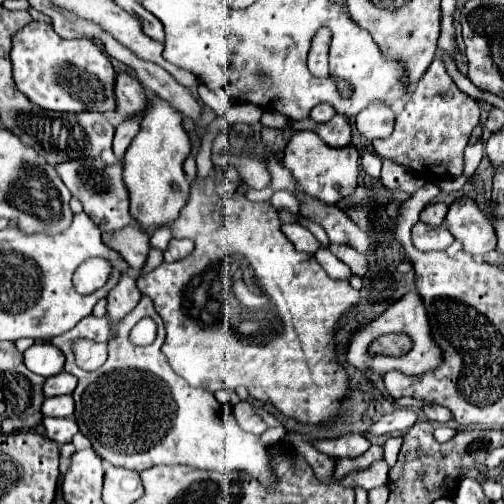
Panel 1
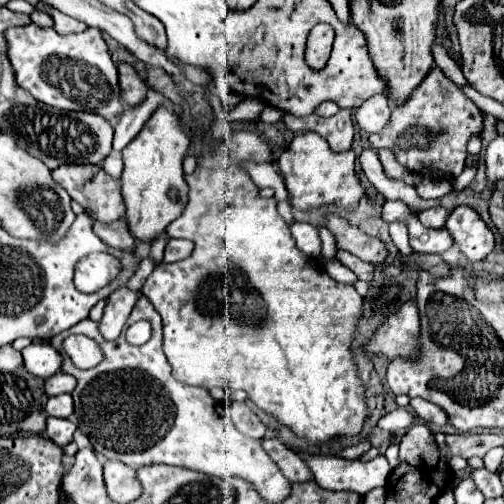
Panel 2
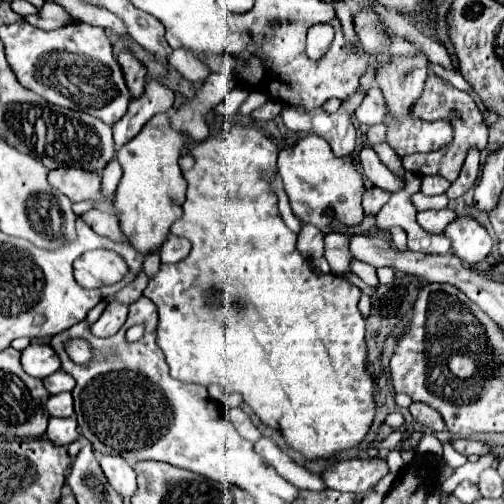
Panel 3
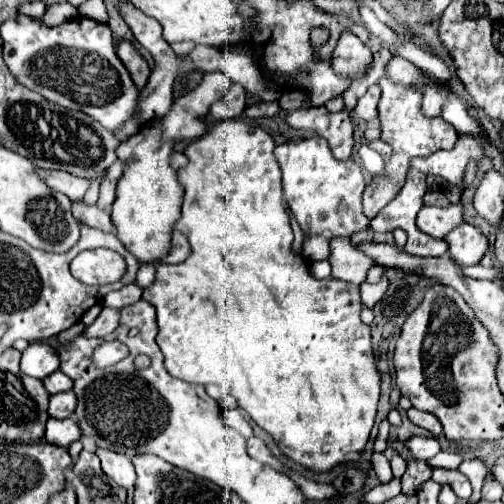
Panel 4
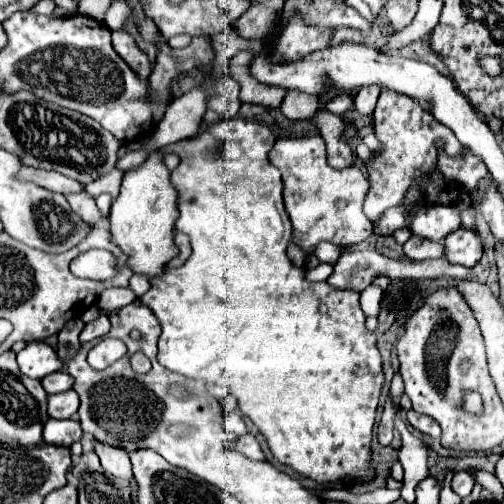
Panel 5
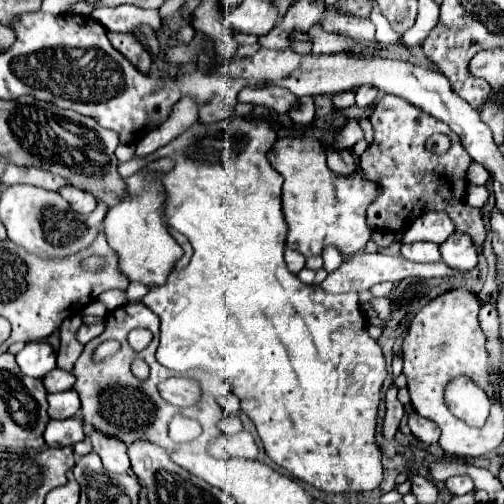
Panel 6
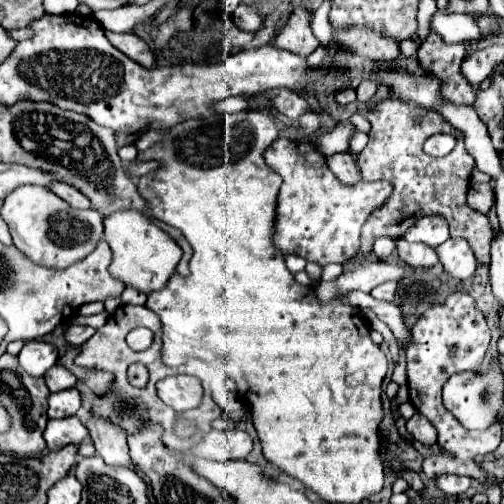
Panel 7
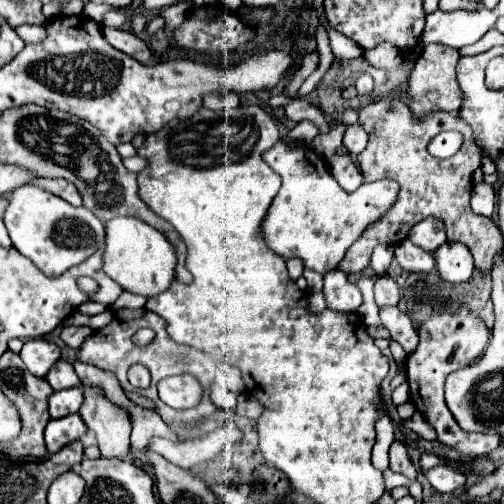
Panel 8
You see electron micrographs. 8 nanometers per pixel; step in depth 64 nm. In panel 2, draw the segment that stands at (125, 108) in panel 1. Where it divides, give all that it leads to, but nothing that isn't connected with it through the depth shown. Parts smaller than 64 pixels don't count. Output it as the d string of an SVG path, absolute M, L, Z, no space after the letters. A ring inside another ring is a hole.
M126 62L118 64L118 72L120 72L120 88L122 88L124 102L130 106L140 104L148 92L146 82L140 78L140 74L134 70L134 66L130 66Z

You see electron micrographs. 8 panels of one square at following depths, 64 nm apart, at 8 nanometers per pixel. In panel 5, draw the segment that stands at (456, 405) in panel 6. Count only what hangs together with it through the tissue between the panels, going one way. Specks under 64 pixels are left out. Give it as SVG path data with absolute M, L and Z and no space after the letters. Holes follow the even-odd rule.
M462 392L462 408L470 414L482 414L482 396L478 392Z

